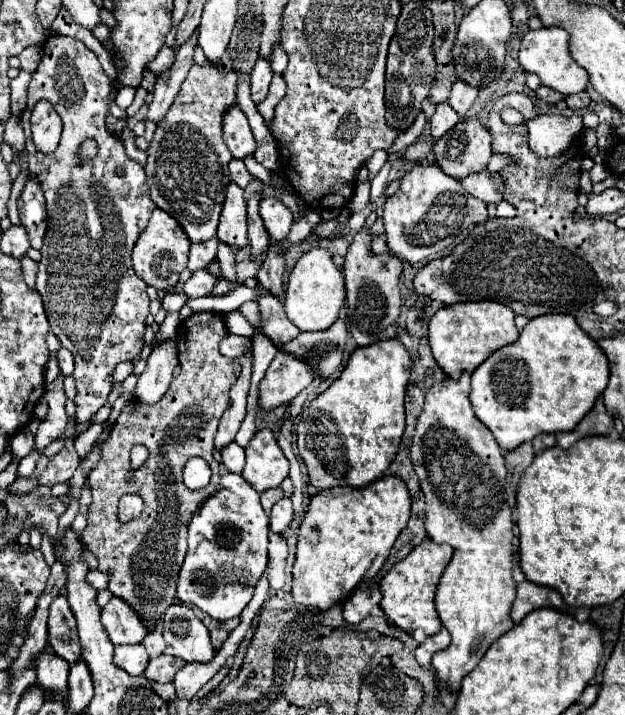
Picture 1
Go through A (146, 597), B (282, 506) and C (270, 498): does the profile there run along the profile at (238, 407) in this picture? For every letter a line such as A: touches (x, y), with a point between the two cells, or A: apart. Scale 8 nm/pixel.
A: touches (223, 413)
B: apart
C: apart

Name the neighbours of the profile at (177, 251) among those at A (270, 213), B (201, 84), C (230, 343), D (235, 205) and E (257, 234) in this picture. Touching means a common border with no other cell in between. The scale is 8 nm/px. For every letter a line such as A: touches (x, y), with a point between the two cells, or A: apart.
A: apart
B: touches (177, 222)
C: apart
D: apart
E: apart

